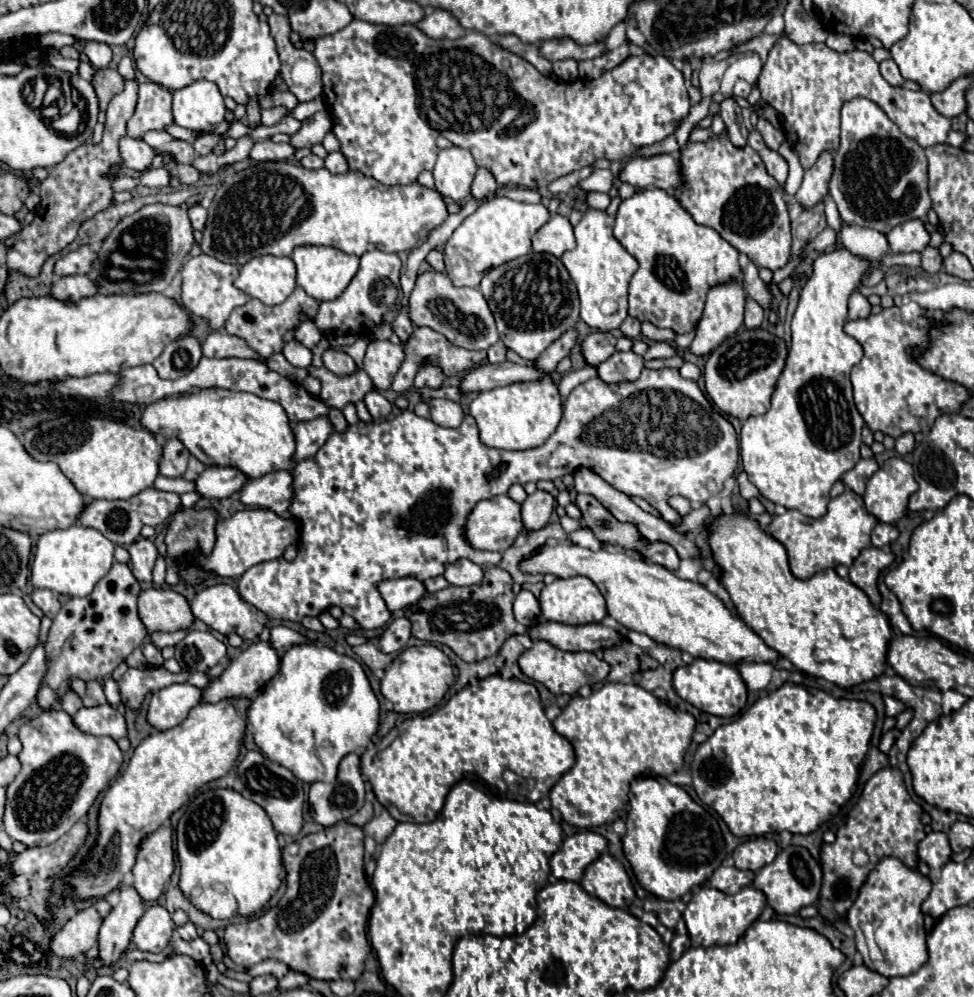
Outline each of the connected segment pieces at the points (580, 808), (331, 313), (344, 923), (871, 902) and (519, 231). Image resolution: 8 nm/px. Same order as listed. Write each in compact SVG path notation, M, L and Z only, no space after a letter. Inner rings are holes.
M604 683L590 697L576 695L564 711L554 719L554 729L566 737L576 751L576 765L562 775L552 787L550 801L562 813L562 819L580 829L592 829L606 823L614 823L628 809L628 787L636 777L670 777L684 763L684 753L692 741L696 721L690 713L676 713L666 701L660 701L654 693L624 683Z
M368 251L360 257L360 269L350 281L350 285L344 289L344 293L334 301L320 303L318 315L314 319L316 327L322 331L352 331L360 335L368 335L376 325L382 323L382 315L398 303L400 297L400 259L396 253L384 253L384 251Z
M342 821L340 825L322 829L320 833L306 835L300 841L286 845L282 849L282 861L286 869L286 893L278 905L268 909L264 915L226 927L224 943L228 957L244 969L250 969L266 959L276 959L310 979L358 979L364 971L366 951L370 951L366 921L374 905L374 891L370 889L364 873L364 831Z
M884 857L876 863L876 867L868 873L868 879L860 887L858 899L848 911L848 925L858 927L860 921L876 921L876 943L884 953L884 963L872 963L864 951L864 965L882 973L884 977L902 977L916 973L928 961L926 949L926 931L924 931L924 915L920 911L922 901L928 897L932 889L932 881L928 875L906 867L896 857Z
M496 197L486 203L482 203L472 215L468 215L460 227L452 233L444 247L444 263L446 263L446 275L450 277L452 285L456 287L478 287L482 275L498 267L502 263L508 263L516 257L522 257L532 251L532 235L550 219L548 209L538 203L518 203L506 197Z

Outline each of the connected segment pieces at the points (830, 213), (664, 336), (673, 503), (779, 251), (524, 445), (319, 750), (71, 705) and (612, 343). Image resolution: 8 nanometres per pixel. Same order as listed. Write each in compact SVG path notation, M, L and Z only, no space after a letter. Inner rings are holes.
M829 195L826 196L826 220L827 225L833 228L838 233L836 239L836 247L840 247L840 245L842 245L842 243L840 243L840 234L839 234L841 229L840 215L838 213L834 201Z
M646 321L641 324L641 334L654 341L672 342L677 337L671 329L661 329Z
M668 497L668 505L670 505L672 509L676 509L680 515L686 515L686 513L692 511L690 501L688 501L686 497Z
M722 133L708 143L688 143L680 155L680 167L684 187L676 191L676 197L696 223L718 231L732 247L746 253L756 267L776 271L788 263L792 235L784 191L768 177L760 155L752 147L736 149Z
M550 375L538 381L520 381L506 387L496 387L480 393L470 403L470 415L480 429L480 441L494 449L532 449L540 447L558 427L562 419L562 399L558 385Z
M294 645L292 649L288 649L288 651L282 655L280 673L278 673L272 681L268 681L268 683L262 687L262 691L258 693L258 697L252 701L252 705L250 705L250 709L248 709L248 723L254 727L254 741L256 741L256 745L260 747L260 751L262 751L270 761L276 761L276 763L280 763L282 767L290 769L290 771L294 773L294 777L298 777L300 781L304 781L304 783L336 781L340 761L342 761L348 753L356 753L356 751L360 751L360 749L366 749L366 747L370 745L372 737L376 735L376 731L378 731L378 709L380 709L380 707L378 707L378 699L376 699L376 695L374 695L374 691L372 691L372 687L370 687L370 683L368 683L368 677L366 677L364 669L360 667L358 661L354 661L352 657L340 655L340 653L336 653L334 649L330 649L330 647ZM324 739L328 739L328 741L332 743L330 749L324 749L324 747L320 745Z
M72 689L62 695L62 697L60 697L60 701L62 709L71 716L83 707L81 698Z
M602 331L590 333L588 337L582 339L580 345L584 361L591 366L599 365L616 353L616 337L612 333L602 333Z

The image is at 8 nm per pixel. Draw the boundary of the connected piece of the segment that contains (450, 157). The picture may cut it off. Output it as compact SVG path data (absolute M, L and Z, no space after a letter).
M448 147L438 153L434 165L434 179L436 189L452 201L462 201L470 193L472 179L476 175L476 163L468 149L462 147Z

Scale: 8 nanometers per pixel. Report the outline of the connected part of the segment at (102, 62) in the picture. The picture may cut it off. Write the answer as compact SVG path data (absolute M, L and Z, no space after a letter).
M88 41L84 45L84 55L90 59L90 63L96 67L96 69L102 69L110 63L112 59L112 51L108 45L104 43L96 43L96 41Z

